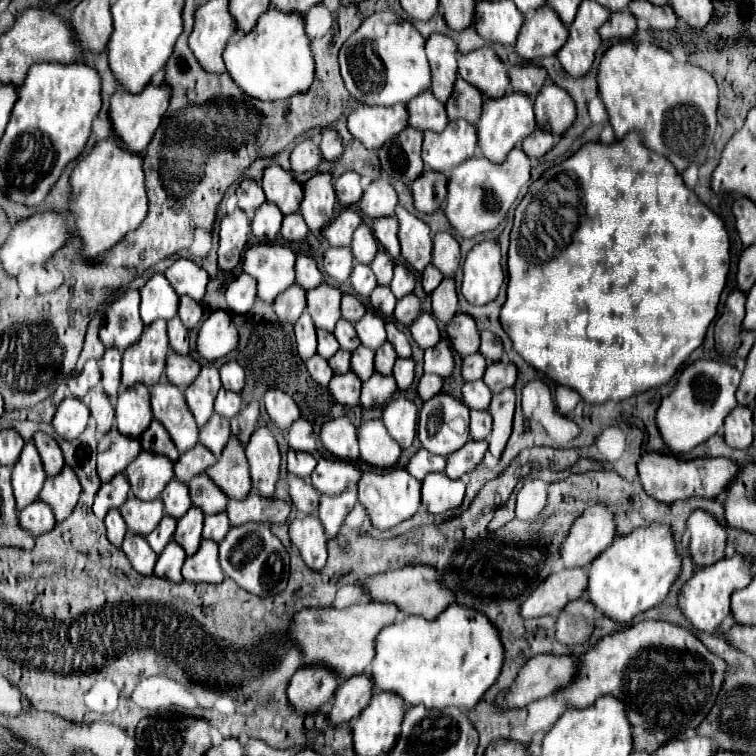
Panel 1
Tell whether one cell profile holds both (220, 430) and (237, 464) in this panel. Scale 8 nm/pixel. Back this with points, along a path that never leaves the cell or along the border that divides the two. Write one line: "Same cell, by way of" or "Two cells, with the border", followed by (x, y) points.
Two cells, with the border (217, 459), (221, 456), (222, 450), (225, 448), (225, 445), (228, 443), (228, 440), (232, 436)

